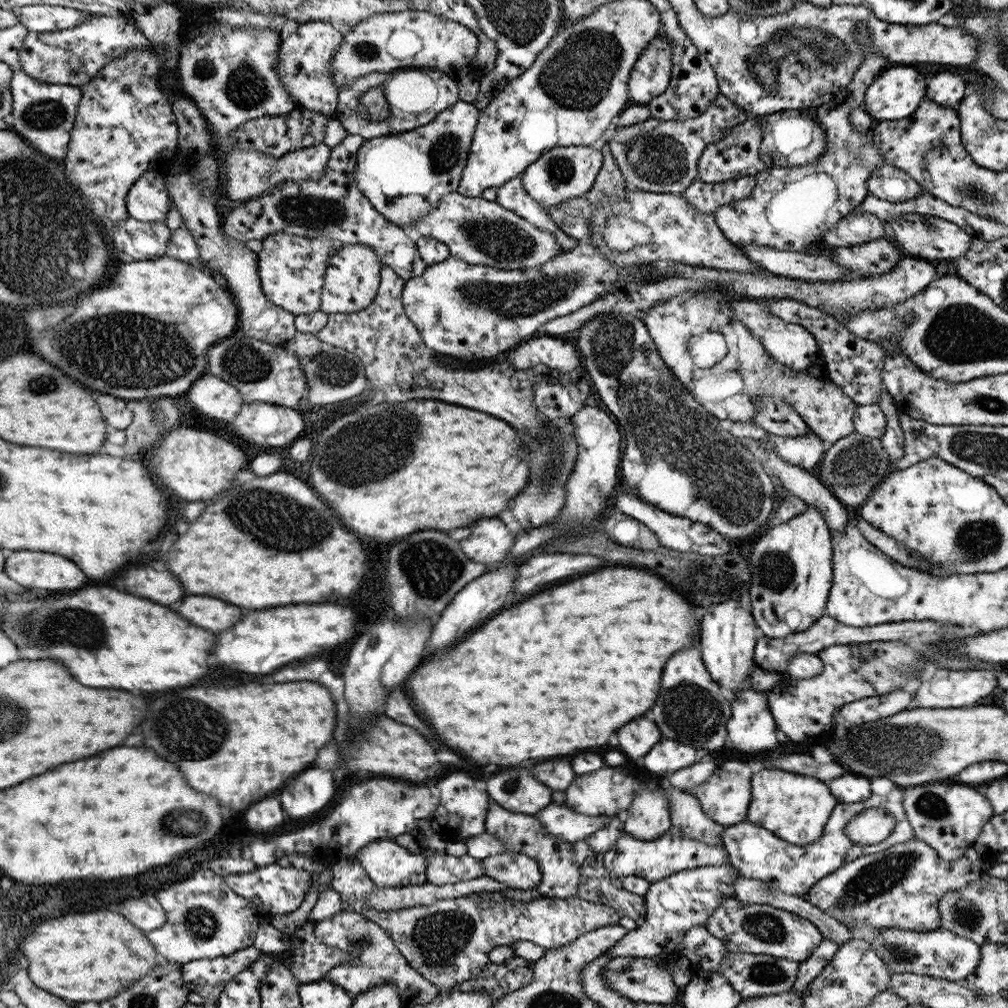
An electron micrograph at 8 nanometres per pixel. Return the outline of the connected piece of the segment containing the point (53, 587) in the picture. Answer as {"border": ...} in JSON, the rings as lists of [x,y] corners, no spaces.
{"border":[[[12,552],[5,560],[4,571],[24,588],[64,592],[86,584],[86,576],[74,562],[48,552]]]}

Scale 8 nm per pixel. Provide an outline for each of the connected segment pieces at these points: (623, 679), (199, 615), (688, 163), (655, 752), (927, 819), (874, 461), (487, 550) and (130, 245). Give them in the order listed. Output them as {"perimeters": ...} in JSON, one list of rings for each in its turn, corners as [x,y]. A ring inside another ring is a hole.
{"perimeters":[[[[600,568],[588,576],[582,576],[574,582],[556,586],[550,592],[542,592],[510,610],[504,610],[496,618],[488,620],[478,632],[468,636],[462,642],[462,648],[460,648],[460,644],[456,644],[448,652],[438,654],[436,660],[424,662],[424,666],[420,666],[416,670],[416,674],[408,680],[408,684],[405,682],[401,689],[403,692],[408,692],[412,704],[416,706],[420,716],[426,718],[426,722],[432,726],[436,736],[440,734],[444,738],[446,746],[468,754],[478,764],[504,766],[504,764],[518,764],[528,758],[566,756],[566,754],[584,752],[584,746],[586,746],[586,750],[604,746],[608,742],[608,738],[614,732],[618,732],[618,728],[622,728],[624,724],[628,724],[628,722],[640,718],[644,712],[648,712],[652,708],[654,700],[658,698],[662,668],[664,668],[666,660],[674,652],[678,652],[682,648],[690,648],[694,644],[696,630],[698,630],[698,620],[692,614],[692,604],[688,604],[688,600],[682,594],[678,594],[674,588],[670,588],[670,584],[664,582],[662,578],[652,576],[644,570],[634,570],[634,568]]],[[[210,596],[184,598],[178,608],[178,614],[186,616],[186,620],[198,624],[200,628],[210,628],[212,632],[222,632],[226,628],[232,628],[232,624],[236,624],[244,616],[242,608]]],[[[719,92],[700,116],[680,121],[649,118],[616,129],[607,143],[629,187],[646,192],[678,195],[682,194],[692,181],[697,180],[698,161],[705,146],[719,141],[723,137],[723,130],[750,117],[749,113],[741,111]]],[[[662,739],[643,756],[643,766],[654,779],[664,779],[666,776],[695,764],[701,757],[696,748],[668,739]]],[[[926,783],[903,791],[903,807],[915,832],[915,839],[928,844],[942,860],[958,860],[966,856],[982,826],[992,818],[991,802],[968,786],[946,786]]],[[[852,432],[843,439],[827,445],[826,452],[816,465],[815,475],[819,481],[846,506],[862,506],[871,492],[889,475],[890,462],[881,439]]],[[[503,517],[480,518],[474,522],[474,526],[468,526],[468,529],[470,534],[459,543],[470,560],[485,564],[487,572],[509,561],[507,556],[513,547],[515,535],[506,529]]],[[[130,217],[117,226],[110,234],[111,240],[117,250],[126,252],[134,260],[156,260],[166,254],[173,232],[165,221],[151,223]]]]}

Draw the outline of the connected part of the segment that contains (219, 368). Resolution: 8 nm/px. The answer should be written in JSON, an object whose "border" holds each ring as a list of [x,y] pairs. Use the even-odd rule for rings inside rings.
{"border":[[[242,330],[210,348],[209,373],[234,386],[246,403],[265,402],[293,409],[308,397],[309,383],[302,370],[302,360],[281,346],[246,336]]]}

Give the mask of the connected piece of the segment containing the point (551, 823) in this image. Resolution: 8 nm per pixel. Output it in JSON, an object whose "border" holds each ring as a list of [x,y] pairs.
{"border":[[[550,803],[541,812],[537,812],[536,818],[541,822],[541,826],[544,826],[546,832],[572,844],[587,840],[588,836],[604,828],[612,819],[607,816],[578,814],[570,810],[565,803]]]}

